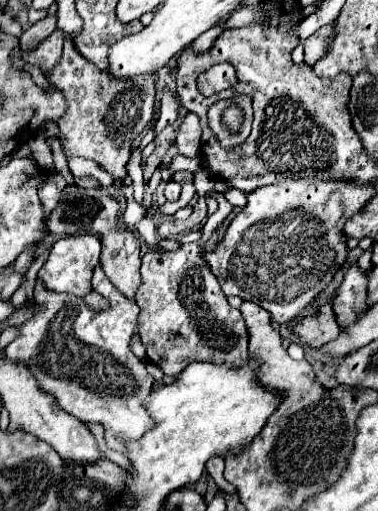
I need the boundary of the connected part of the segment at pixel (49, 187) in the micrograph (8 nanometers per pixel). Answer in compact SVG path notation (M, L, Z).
M48 177L48 181L44 181L42 189L40 189L40 201L42 201L42 207L44 207L44 213L50 215L50 211L58 205L58 199L60 199L60 191L64 189L64 183L62 179L56 183L54 177Z

